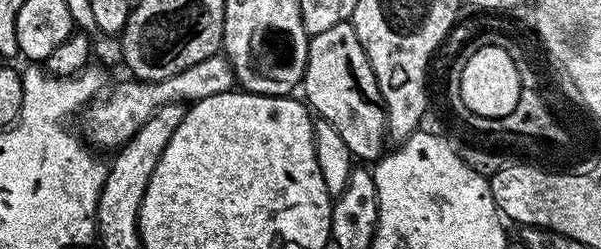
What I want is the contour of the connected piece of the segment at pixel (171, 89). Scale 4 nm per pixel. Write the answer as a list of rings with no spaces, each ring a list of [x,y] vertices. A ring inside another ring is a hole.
[[[225,55],[205,57],[187,64],[182,67],[186,69],[172,74],[171,77],[163,76],[157,81],[129,79],[130,81],[120,82],[107,97],[105,95],[95,97],[81,114],[81,117],[83,116],[81,132],[85,140],[99,150],[114,151],[122,146],[160,107],[193,103],[205,97],[231,92],[235,88],[236,70],[231,65],[230,58]]]

